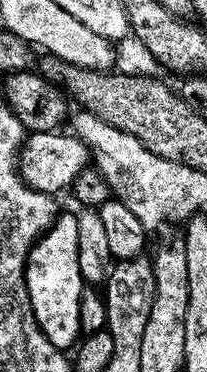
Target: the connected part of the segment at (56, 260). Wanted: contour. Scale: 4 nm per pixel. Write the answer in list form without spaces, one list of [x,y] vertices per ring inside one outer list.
[[[58,214],[54,224],[33,244],[29,251],[29,263],[25,266],[27,293],[31,297],[31,309],[39,329],[63,352],[78,342],[82,334],[79,319],[80,293],[83,280],[80,275],[77,215]]]

